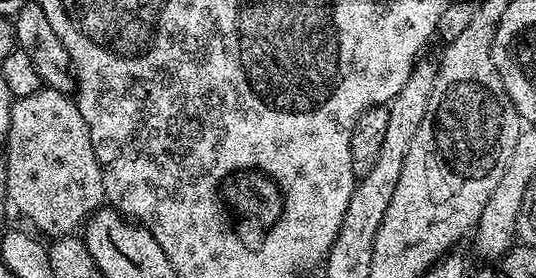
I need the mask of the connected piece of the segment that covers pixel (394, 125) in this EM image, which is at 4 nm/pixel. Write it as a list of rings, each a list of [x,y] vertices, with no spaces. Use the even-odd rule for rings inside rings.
[[[422,58],[417,61],[400,94],[396,94],[388,105],[388,130],[385,131],[384,142],[381,143],[380,154],[375,165],[368,174],[359,179],[352,194],[352,212],[368,212],[370,224],[384,222],[384,210],[388,210],[388,202],[392,202],[392,193],[396,190],[396,182],[400,182],[400,170],[404,170],[404,158],[408,154],[410,140],[416,138],[416,130],[420,130],[420,122],[424,122],[424,110],[428,110],[428,98],[432,98],[432,86],[438,73],[435,61]]]

